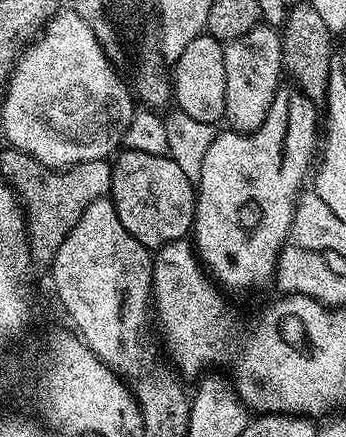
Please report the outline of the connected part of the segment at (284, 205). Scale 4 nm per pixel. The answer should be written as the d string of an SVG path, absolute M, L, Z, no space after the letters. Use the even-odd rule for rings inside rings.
M281 89L276 92L266 121L262 121L258 130L247 133L231 129L221 130L206 151L202 162L196 192L194 246L211 278L229 292L248 291L251 287L264 287L267 283L269 286L273 282L276 260L279 259L280 251L289 242L292 233L296 200L305 186L304 178L307 175L309 178L310 168L313 166L312 150L315 147L317 150L318 147L317 104L307 95L292 91Z

